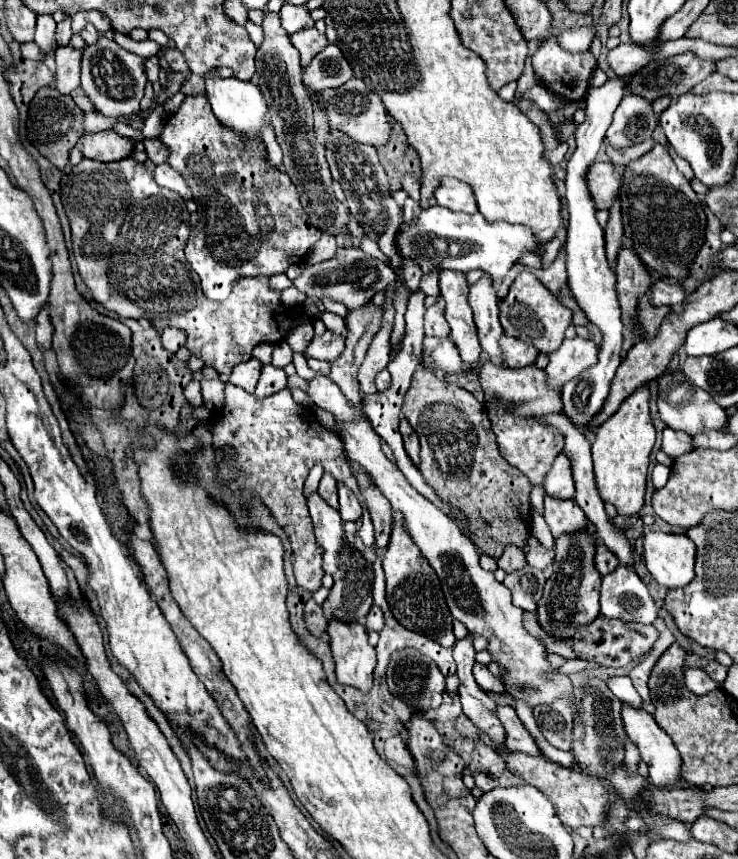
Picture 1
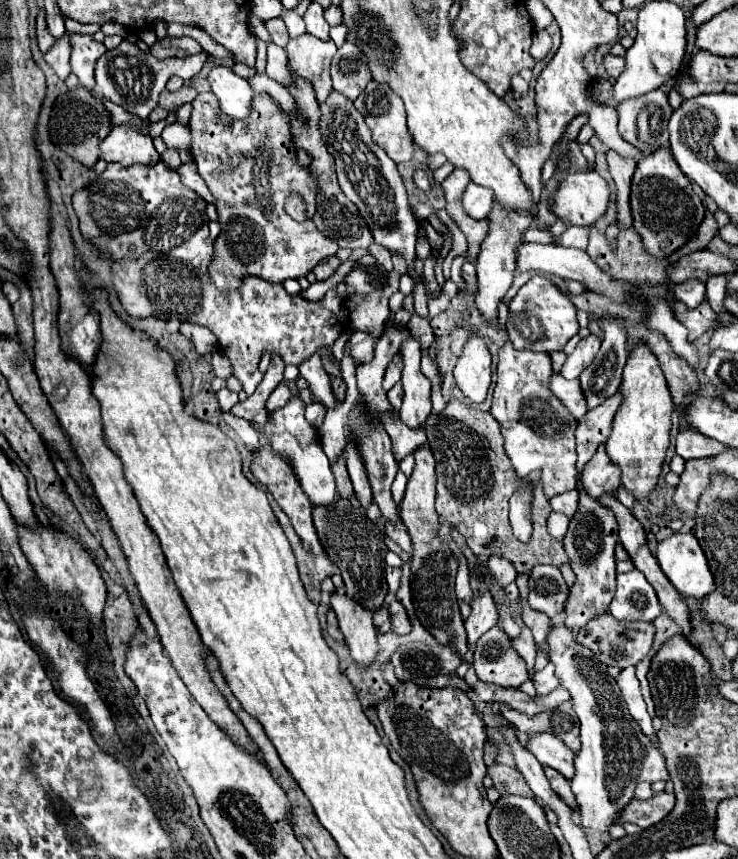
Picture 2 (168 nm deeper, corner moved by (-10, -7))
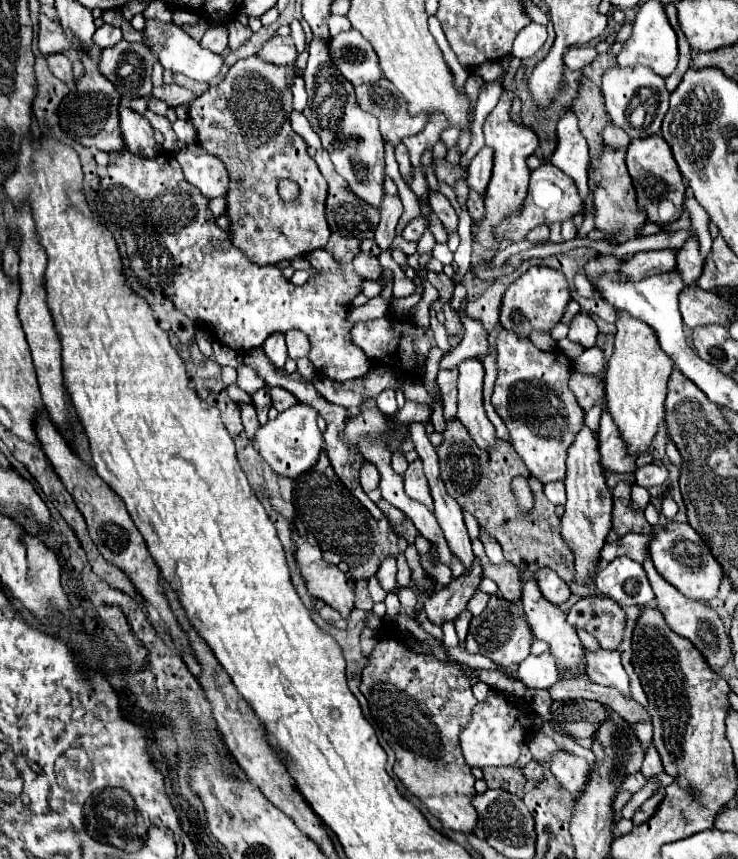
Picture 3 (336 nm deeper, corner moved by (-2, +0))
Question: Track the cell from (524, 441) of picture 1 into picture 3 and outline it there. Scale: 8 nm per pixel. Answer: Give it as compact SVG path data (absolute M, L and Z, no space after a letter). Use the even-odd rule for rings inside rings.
M501 330L497 336L497 380L491 396L495 412L509 428L511 446L541 484L563 480L567 448L583 424L583 410L567 392L571 360L561 352L543 352L529 338Z

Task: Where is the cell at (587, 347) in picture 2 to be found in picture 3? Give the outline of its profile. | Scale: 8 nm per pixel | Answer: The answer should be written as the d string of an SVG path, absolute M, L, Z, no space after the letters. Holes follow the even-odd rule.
M579 312L571 326L569 326L569 334L567 334L569 340L581 344L583 348L591 348L595 346L595 338L597 338L597 326L595 322L585 314L585 312Z

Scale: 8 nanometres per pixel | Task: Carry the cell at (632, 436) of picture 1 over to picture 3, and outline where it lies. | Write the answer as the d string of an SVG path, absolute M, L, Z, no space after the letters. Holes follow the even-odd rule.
M617 312L615 350L605 370L605 410L617 424L631 456L641 456L649 448L659 422L665 418L665 394L671 370L671 358L659 348L655 332L641 320L631 320L631 316Z

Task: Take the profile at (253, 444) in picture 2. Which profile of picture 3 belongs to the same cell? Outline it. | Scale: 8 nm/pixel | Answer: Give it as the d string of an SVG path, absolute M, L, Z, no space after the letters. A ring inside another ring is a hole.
M297 404L295 408L281 412L275 420L269 420L265 426L259 426L251 442L279 476L299 478L317 464L323 450L323 434L319 432L315 418L317 412L311 406Z

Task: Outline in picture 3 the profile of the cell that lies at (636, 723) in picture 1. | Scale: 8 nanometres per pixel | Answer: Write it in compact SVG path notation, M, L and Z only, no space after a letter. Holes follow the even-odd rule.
M597 650L597 652L587 652L587 674L591 676L591 682L615 688L625 696L631 696L629 688L629 678L623 670L621 664L621 654L607 652L607 650Z

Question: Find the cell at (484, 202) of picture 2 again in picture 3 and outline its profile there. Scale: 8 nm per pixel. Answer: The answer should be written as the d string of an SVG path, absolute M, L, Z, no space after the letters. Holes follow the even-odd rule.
M483 146L477 156L471 160L469 170L467 170L467 182L475 192L485 192L489 180L491 180L491 148Z

